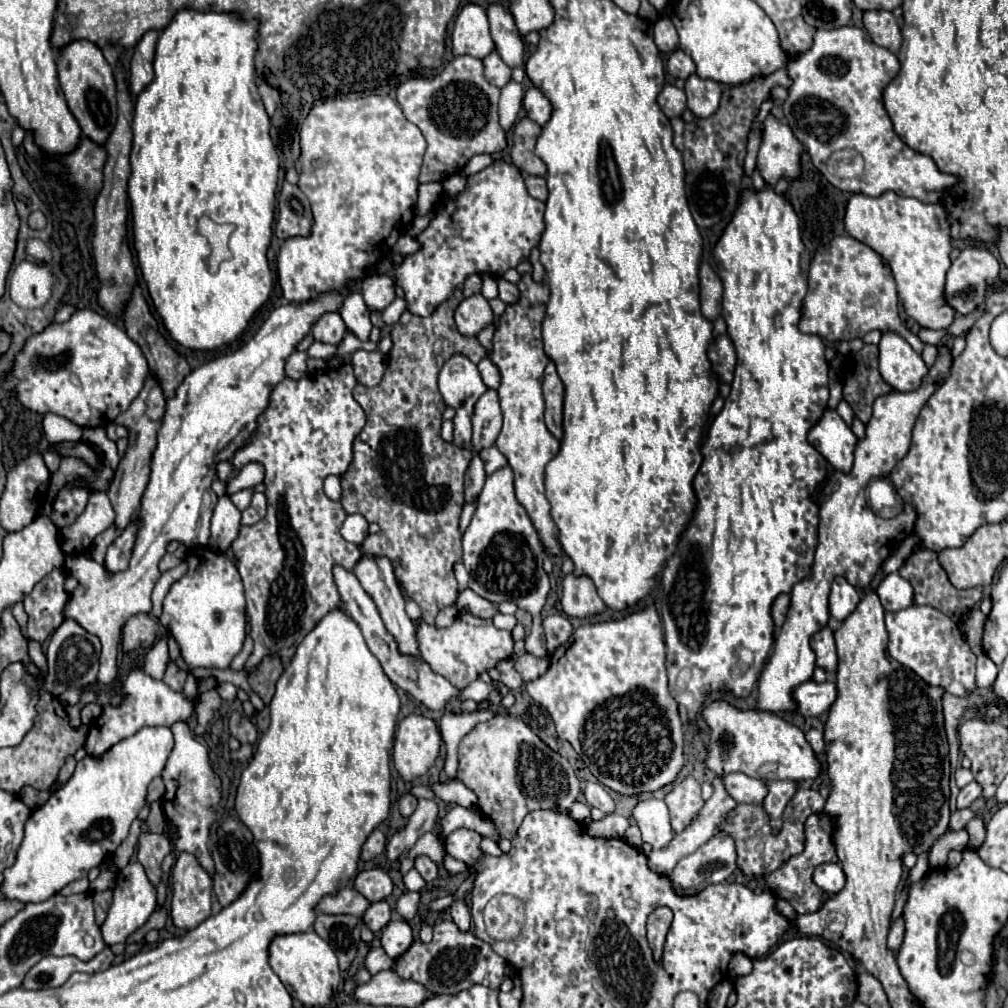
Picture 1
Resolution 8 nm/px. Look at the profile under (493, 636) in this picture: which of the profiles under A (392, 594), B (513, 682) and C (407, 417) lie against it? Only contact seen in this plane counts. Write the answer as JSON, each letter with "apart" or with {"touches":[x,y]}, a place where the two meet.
{"A":{"touches":[417,642]},"B":{"touches":[501,661]},"C":{"touches":[427,623]}}

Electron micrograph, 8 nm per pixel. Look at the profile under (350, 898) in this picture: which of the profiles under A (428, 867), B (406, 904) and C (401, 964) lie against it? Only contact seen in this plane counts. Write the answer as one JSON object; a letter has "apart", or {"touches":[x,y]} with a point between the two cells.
{"A":"apart","B":"apart","C":"apart"}

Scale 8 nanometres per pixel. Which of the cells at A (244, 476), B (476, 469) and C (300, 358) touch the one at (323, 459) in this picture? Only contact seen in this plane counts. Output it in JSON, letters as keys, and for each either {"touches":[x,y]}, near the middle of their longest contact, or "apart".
{"A":{"touches":[258,463]},"B":"apart","C":{"touches":[296,379]}}

